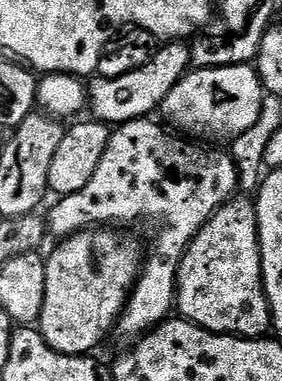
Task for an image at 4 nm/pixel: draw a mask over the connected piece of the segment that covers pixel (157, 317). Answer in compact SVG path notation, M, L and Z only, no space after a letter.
M137 118L135 122L126 122L117 125L115 129L109 133L108 143L106 144L106 152L102 152L102 160L98 163L98 169L94 171L94 177L90 179L90 184L86 184L86 188L82 188L82 192L74 192L73 194L65 194L59 199L60 202L53 208L49 214L46 214L46 226L49 231L52 230L57 234L57 239L63 240L71 238L72 235L81 233L89 228L100 228L105 224L120 224L116 222L136 222L139 218L144 218L146 225L152 229L152 255L145 257L142 262L142 269L139 278L136 280L135 287L128 299L128 304L124 308L124 313L120 315L118 323L118 334L124 338L139 339L141 336L159 326L173 313L176 305L176 277L178 276L178 268L182 256L186 252L186 248L194 240L194 236L202 229L210 220L210 216L214 216L214 212L218 212L218 208L222 208L237 193L240 185L239 172L236 170L235 161L231 153L224 148L213 148L208 144L201 144L198 141L191 141L179 133L173 132L171 129L163 128L158 123L152 122L148 118Z

